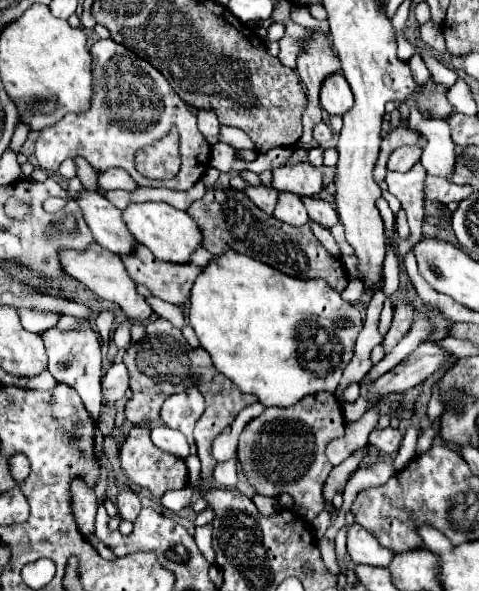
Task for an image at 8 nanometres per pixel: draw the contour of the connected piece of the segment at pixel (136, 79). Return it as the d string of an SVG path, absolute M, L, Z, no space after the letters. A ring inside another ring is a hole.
M100 39L90 47L94 93L92 107L80 115L66 115L62 121L40 131L36 141L36 159L42 169L58 171L64 159L84 157L94 171L104 173L112 167L120 167L130 173L138 187L168 187L174 191L190 189L208 169L210 145L196 127L192 109L170 89L166 77L158 73L146 59L130 53L112 39ZM176 125L180 133L182 169L178 177L170 181L150 181L142 177L134 167L136 149L162 139L170 127Z

